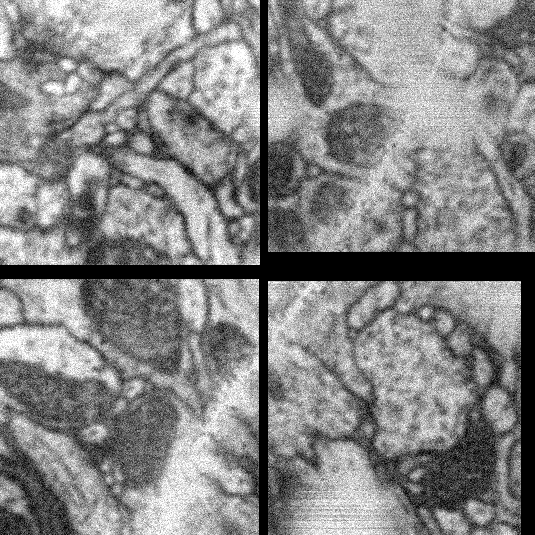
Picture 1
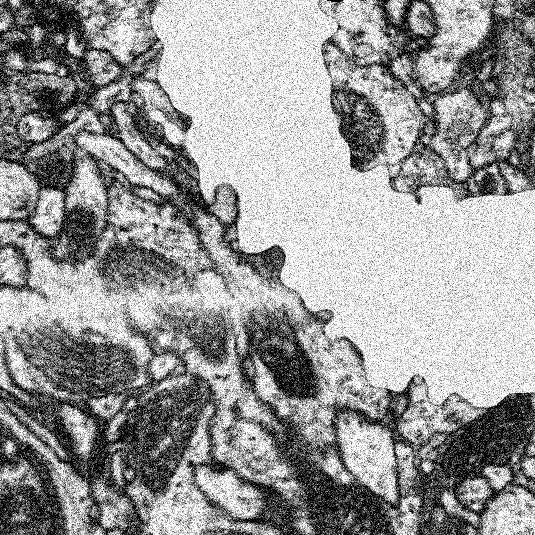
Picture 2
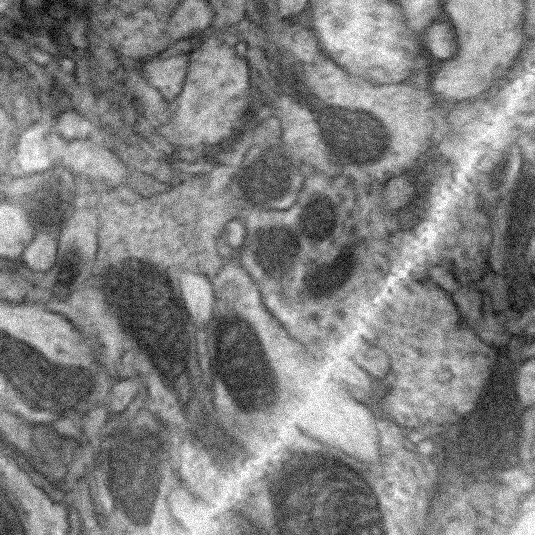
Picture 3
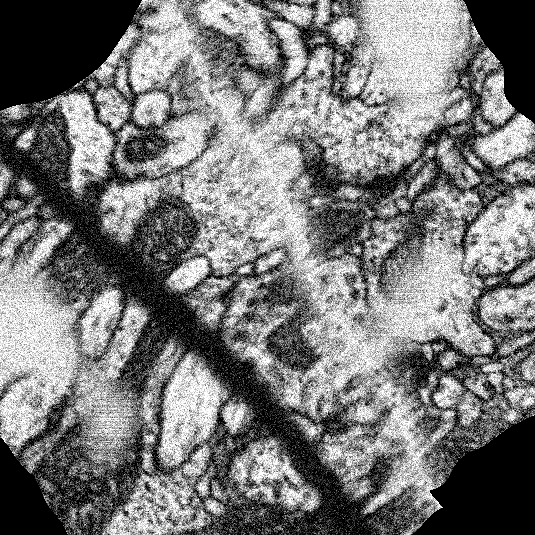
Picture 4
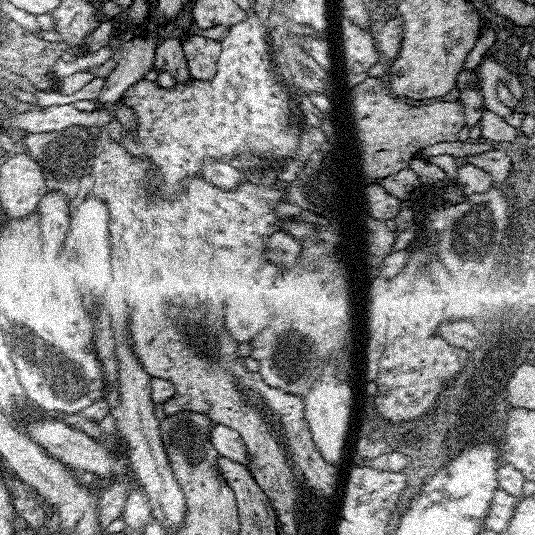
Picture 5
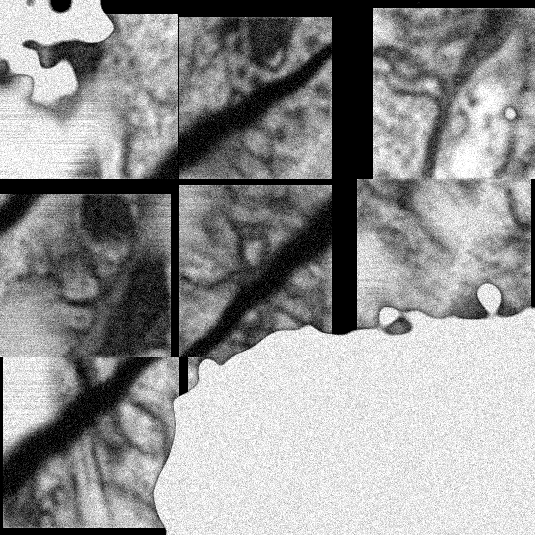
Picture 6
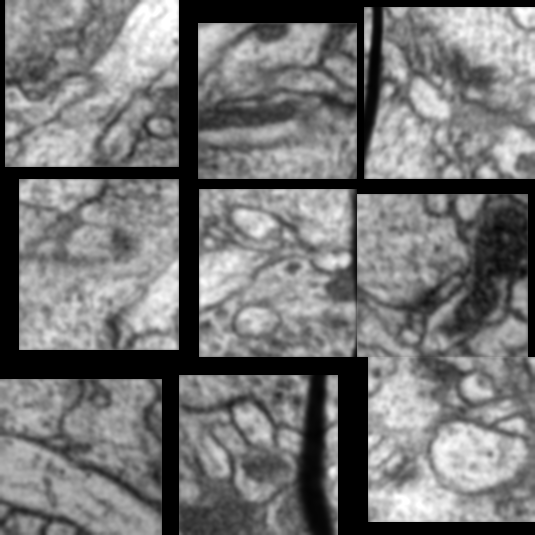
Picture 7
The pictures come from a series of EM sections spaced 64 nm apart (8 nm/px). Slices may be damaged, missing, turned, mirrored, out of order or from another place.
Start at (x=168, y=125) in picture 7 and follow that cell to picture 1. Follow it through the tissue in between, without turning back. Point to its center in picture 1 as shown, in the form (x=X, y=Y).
(x=132, y=388)

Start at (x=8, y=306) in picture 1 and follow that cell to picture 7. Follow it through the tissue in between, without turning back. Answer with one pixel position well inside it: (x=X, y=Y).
(x=351, y=75)

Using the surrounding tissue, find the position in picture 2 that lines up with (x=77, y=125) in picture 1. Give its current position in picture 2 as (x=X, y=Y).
(x=72, y=113)

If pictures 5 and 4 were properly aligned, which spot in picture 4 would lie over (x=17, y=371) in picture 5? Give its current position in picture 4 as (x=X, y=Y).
(x=26, y=130)

